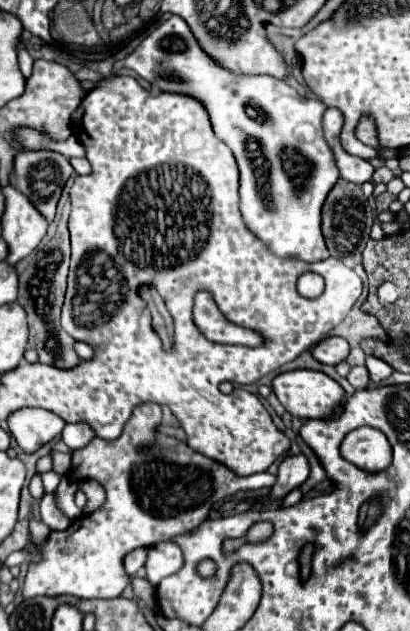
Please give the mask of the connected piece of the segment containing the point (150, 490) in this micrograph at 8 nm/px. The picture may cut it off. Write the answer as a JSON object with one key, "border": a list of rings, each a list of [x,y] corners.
{"border":[[[142,404],[136,406],[128,424],[124,426],[124,432],[116,440],[100,440],[94,438],[86,448],[74,450],[72,454],[72,468],[70,468],[70,480],[80,482],[84,478],[96,480],[106,490],[106,504],[94,512],[80,516],[72,520],[72,524],[64,532],[52,530],[40,544],[36,544],[40,552],[38,562],[30,562],[28,574],[24,580],[22,596],[34,598],[34,596],[74,596],[74,598],[116,598],[122,594],[122,590],[132,584],[132,578],[124,570],[124,556],[134,548],[154,546],[158,542],[172,540],[174,536],[180,536],[184,532],[190,532],[196,528],[210,512],[212,504],[232,496],[238,490],[256,490],[256,488],[270,488],[276,482],[276,476],[270,472],[258,472],[252,476],[238,476],[224,464],[210,460],[208,456],[192,450],[186,442],[176,440],[174,436],[162,434],[156,430],[156,426],[162,420],[162,410],[158,404]]]}

